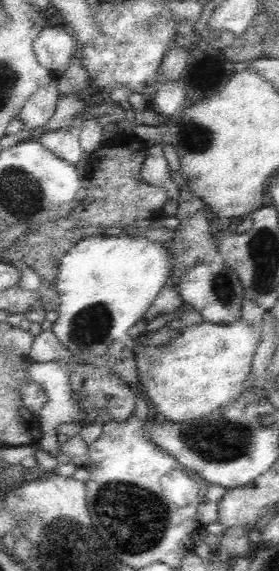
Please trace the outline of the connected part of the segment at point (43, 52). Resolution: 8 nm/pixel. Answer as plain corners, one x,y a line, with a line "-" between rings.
60,22
46,26
38,32
32,49
40,66
56,73
68,60
70,56
78,54
80,48
76,38
71,35

